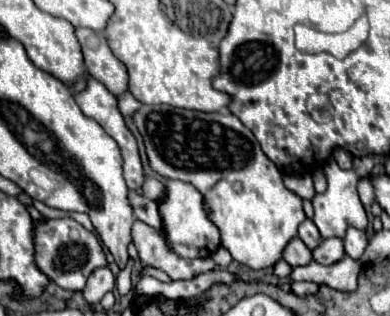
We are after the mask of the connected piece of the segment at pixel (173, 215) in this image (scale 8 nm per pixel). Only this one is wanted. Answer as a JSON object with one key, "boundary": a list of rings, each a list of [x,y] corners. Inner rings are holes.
{"boundary":[[[169,179],[165,183],[165,195],[159,201],[159,217],[163,223],[163,231],[173,251],[183,259],[195,257],[211,257],[219,247],[219,229],[207,219],[207,211],[203,211],[203,195],[195,191],[189,183]]]}

